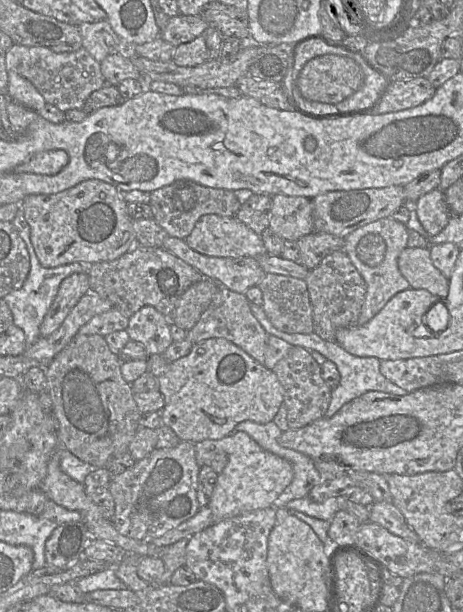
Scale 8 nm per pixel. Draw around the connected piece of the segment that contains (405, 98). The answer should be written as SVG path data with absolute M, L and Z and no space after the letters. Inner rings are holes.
M425 77L396 80L370 109L370 113L384 114L416 107L433 98L436 90Z

